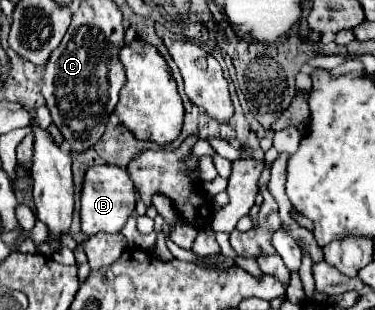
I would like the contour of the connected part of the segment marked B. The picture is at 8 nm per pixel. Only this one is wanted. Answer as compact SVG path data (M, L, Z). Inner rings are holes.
M95 165L87 171L81 191L81 231L91 237L95 233L119 233L133 215L137 203L137 187L129 173L117 165Z

